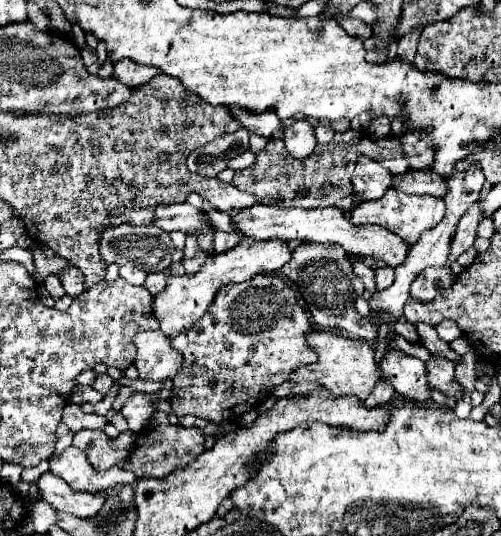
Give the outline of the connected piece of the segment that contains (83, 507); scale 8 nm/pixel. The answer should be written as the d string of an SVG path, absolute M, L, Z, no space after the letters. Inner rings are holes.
M46 471L44 475L40 475L36 479L36 485L40 489L40 497L46 503L56 507L58 511L72 513L82 519L98 515L104 505L102 495L90 495L84 491L76 491L68 487L68 483L64 483L60 477L52 475L52 471Z

